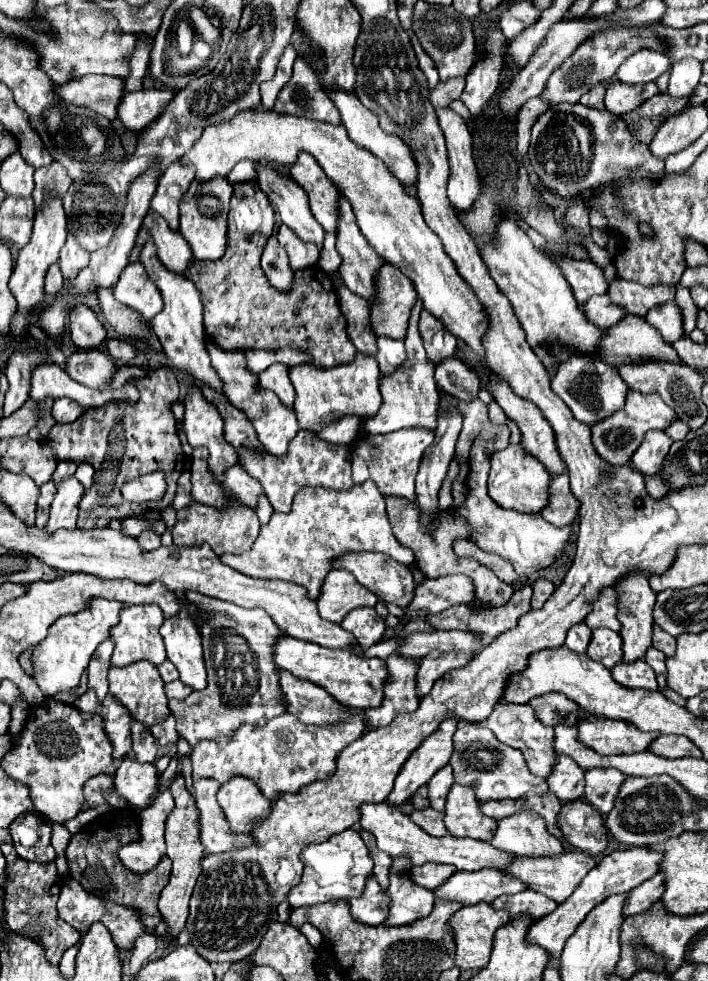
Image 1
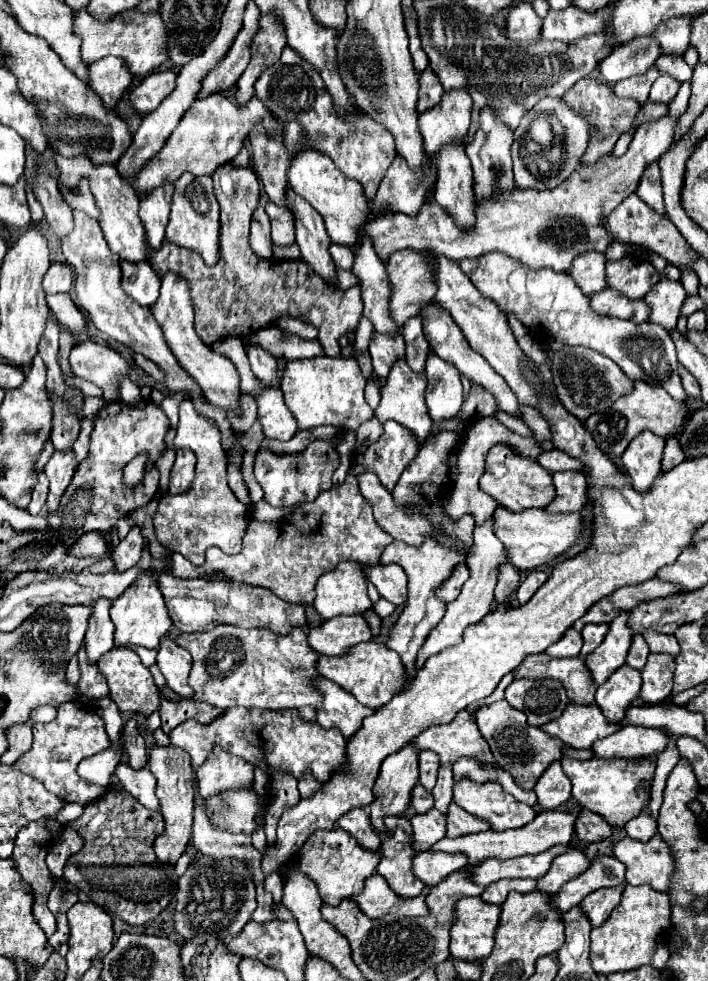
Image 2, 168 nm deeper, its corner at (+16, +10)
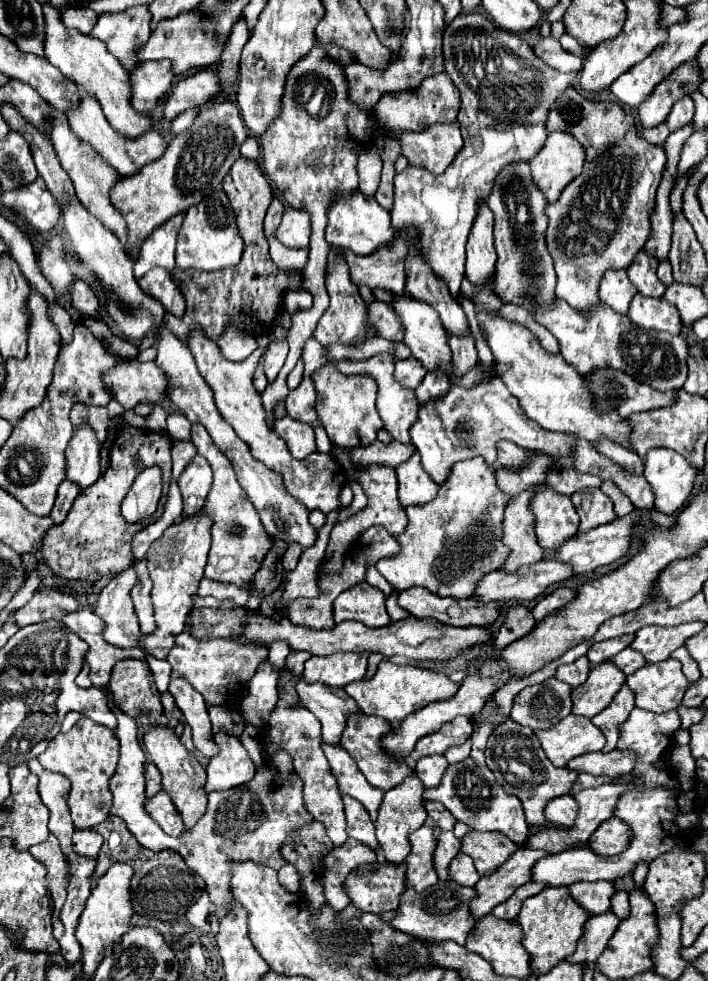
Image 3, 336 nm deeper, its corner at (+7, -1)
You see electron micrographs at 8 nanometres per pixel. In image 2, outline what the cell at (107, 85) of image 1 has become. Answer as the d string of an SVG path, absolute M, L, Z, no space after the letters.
M106 56L90 64L90 88L104 100L108 108L116 106L116 102L130 88L132 80L134 74L118 56Z

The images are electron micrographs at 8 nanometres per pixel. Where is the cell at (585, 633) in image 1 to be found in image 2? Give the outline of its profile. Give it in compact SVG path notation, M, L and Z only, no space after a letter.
M570 628L562 636L562 640L552 644L546 652L552 658L576 658L576 656L580 656L580 648L582 648L582 636L574 628Z

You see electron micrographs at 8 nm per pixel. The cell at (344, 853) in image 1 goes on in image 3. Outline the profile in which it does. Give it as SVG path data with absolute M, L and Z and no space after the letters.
M373 863L373 865L363 865L361 869L353 871L349 879L345 881L345 893L349 893L351 903L365 911L365 913L385 913L385 911L395 911L399 907L399 895L405 889L405 865L393 865L393 863Z

